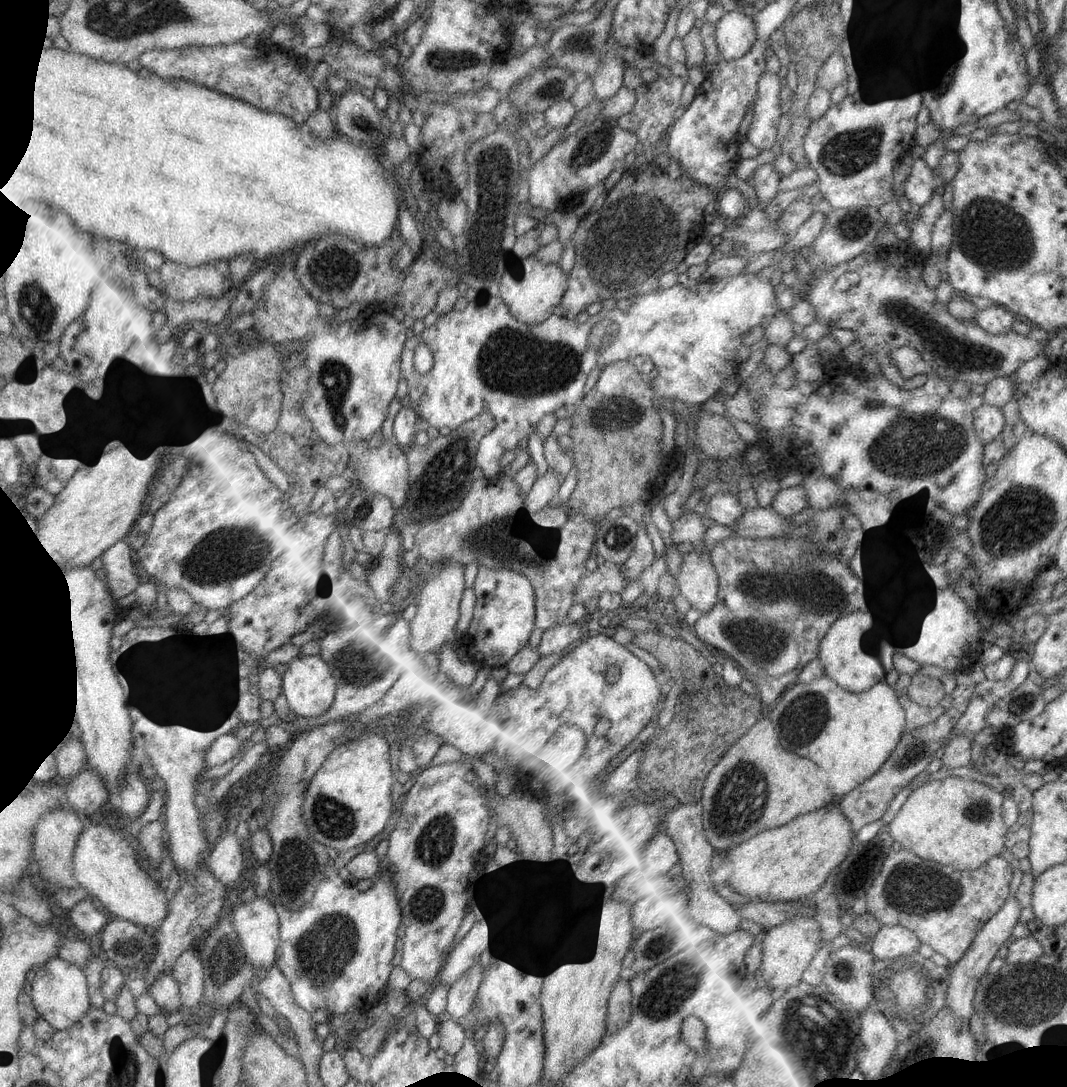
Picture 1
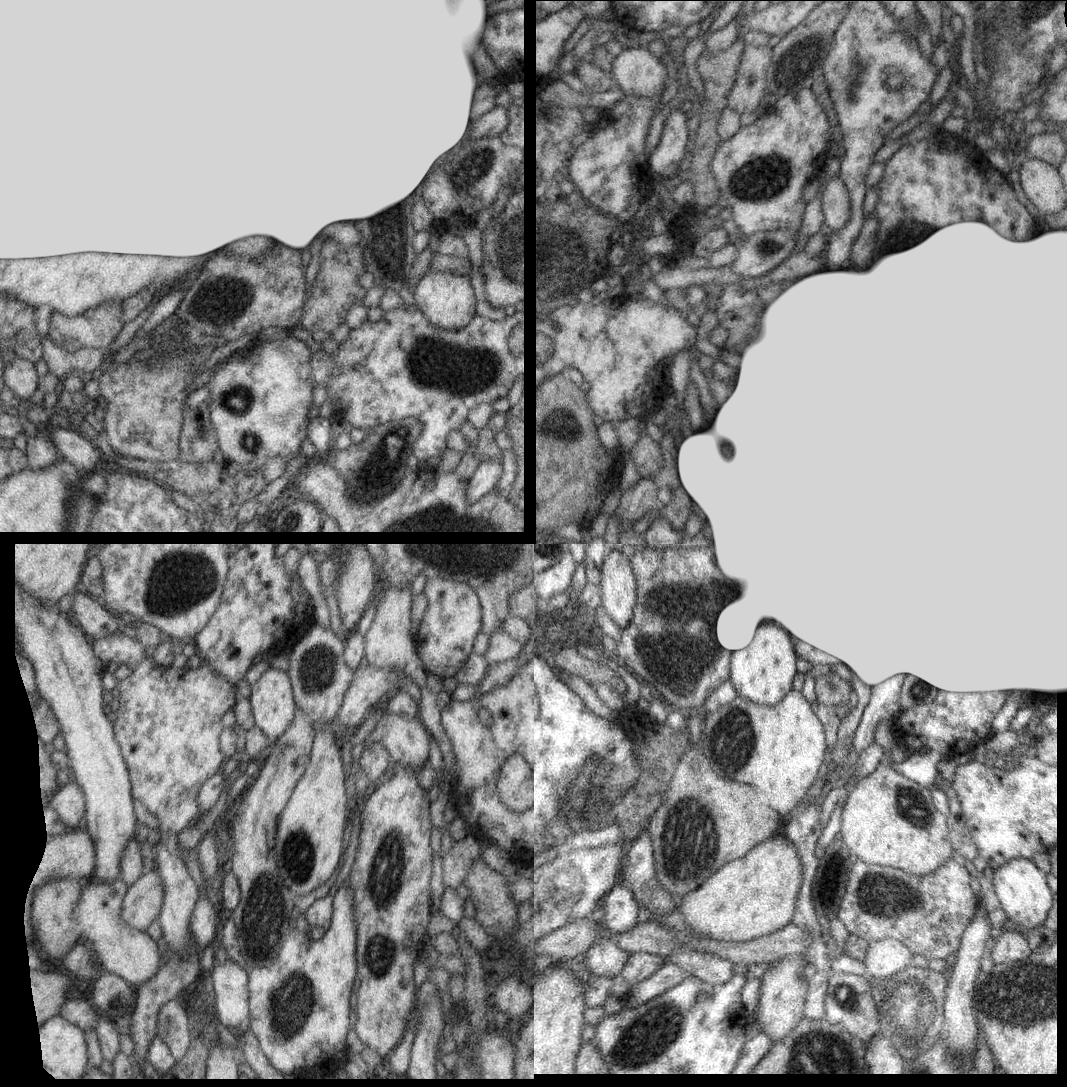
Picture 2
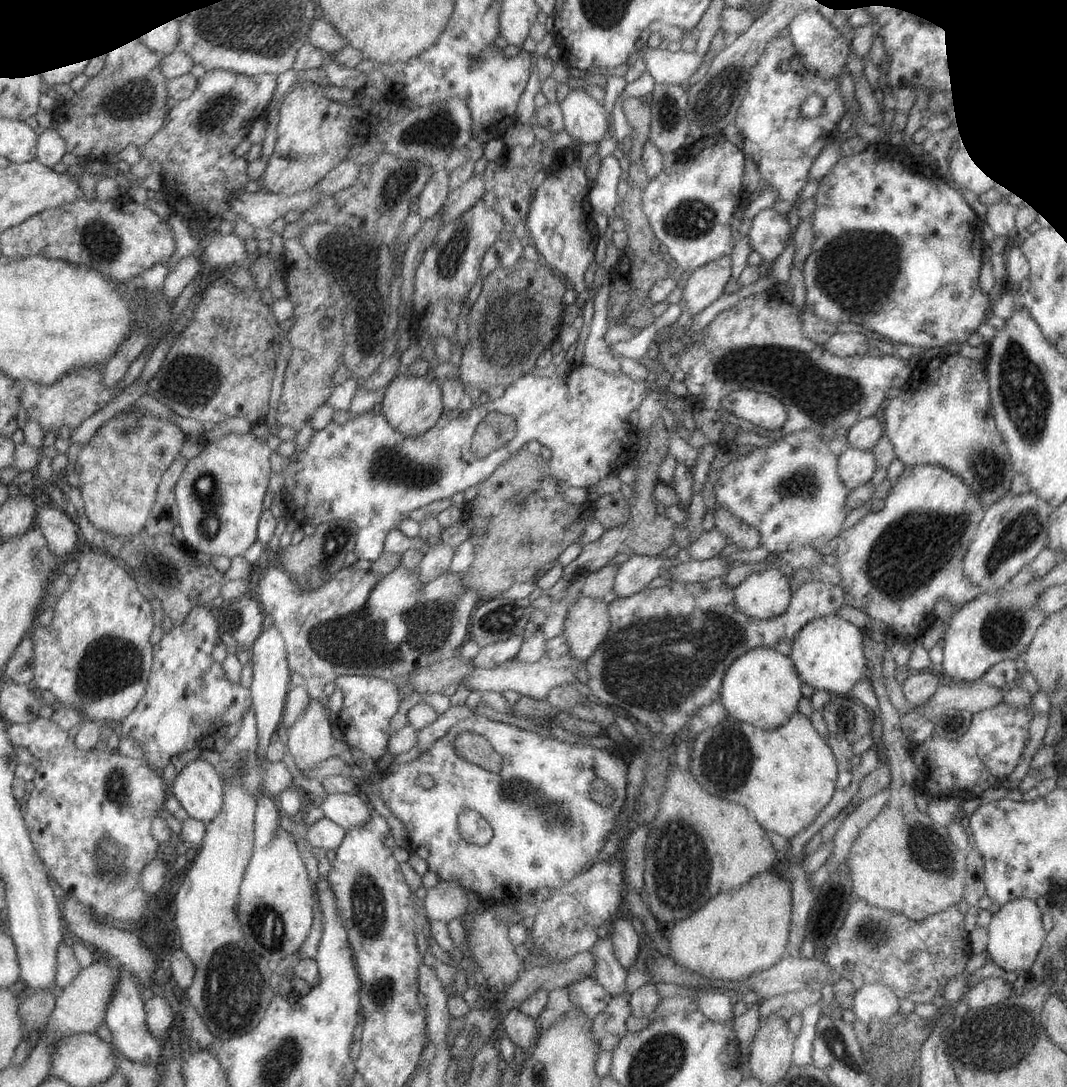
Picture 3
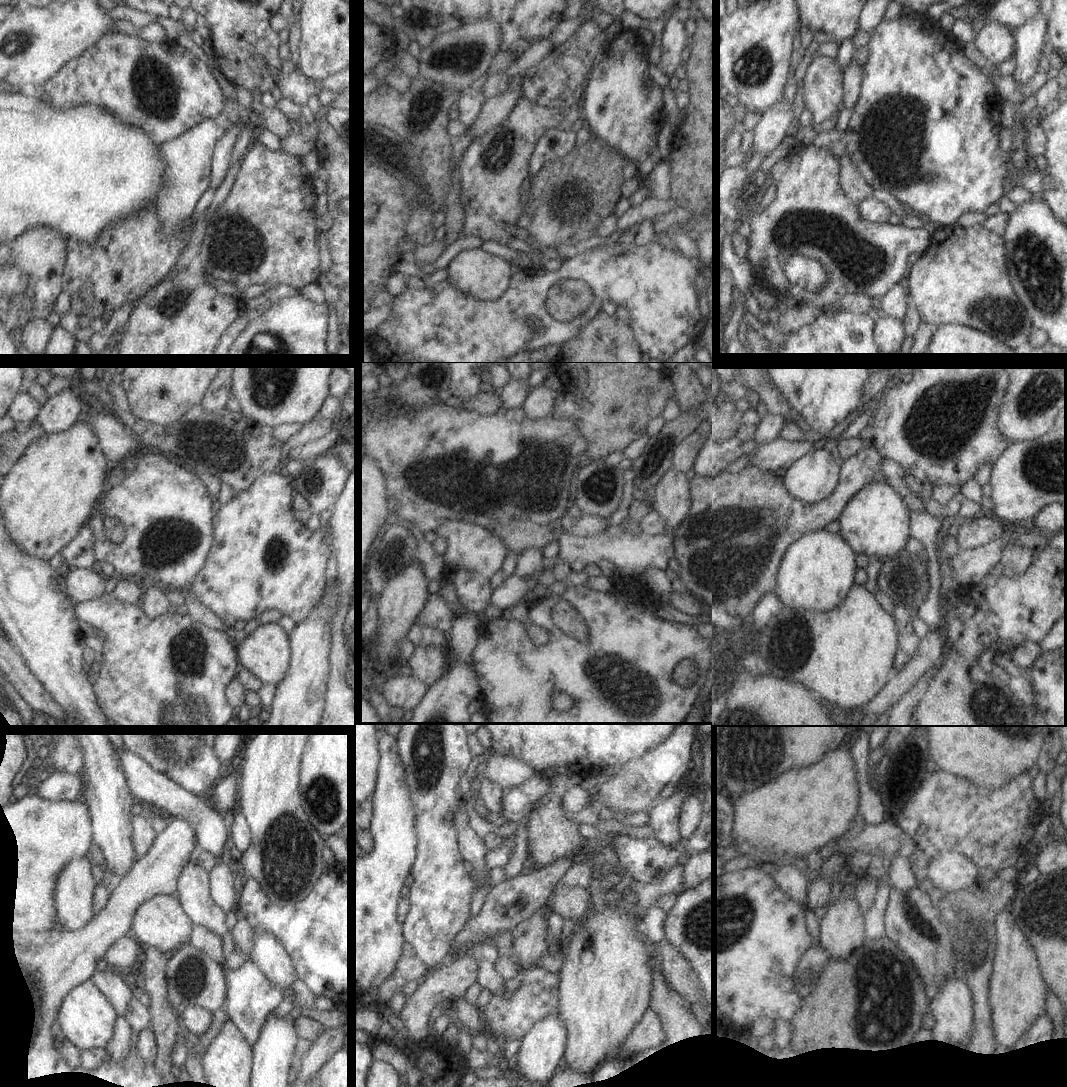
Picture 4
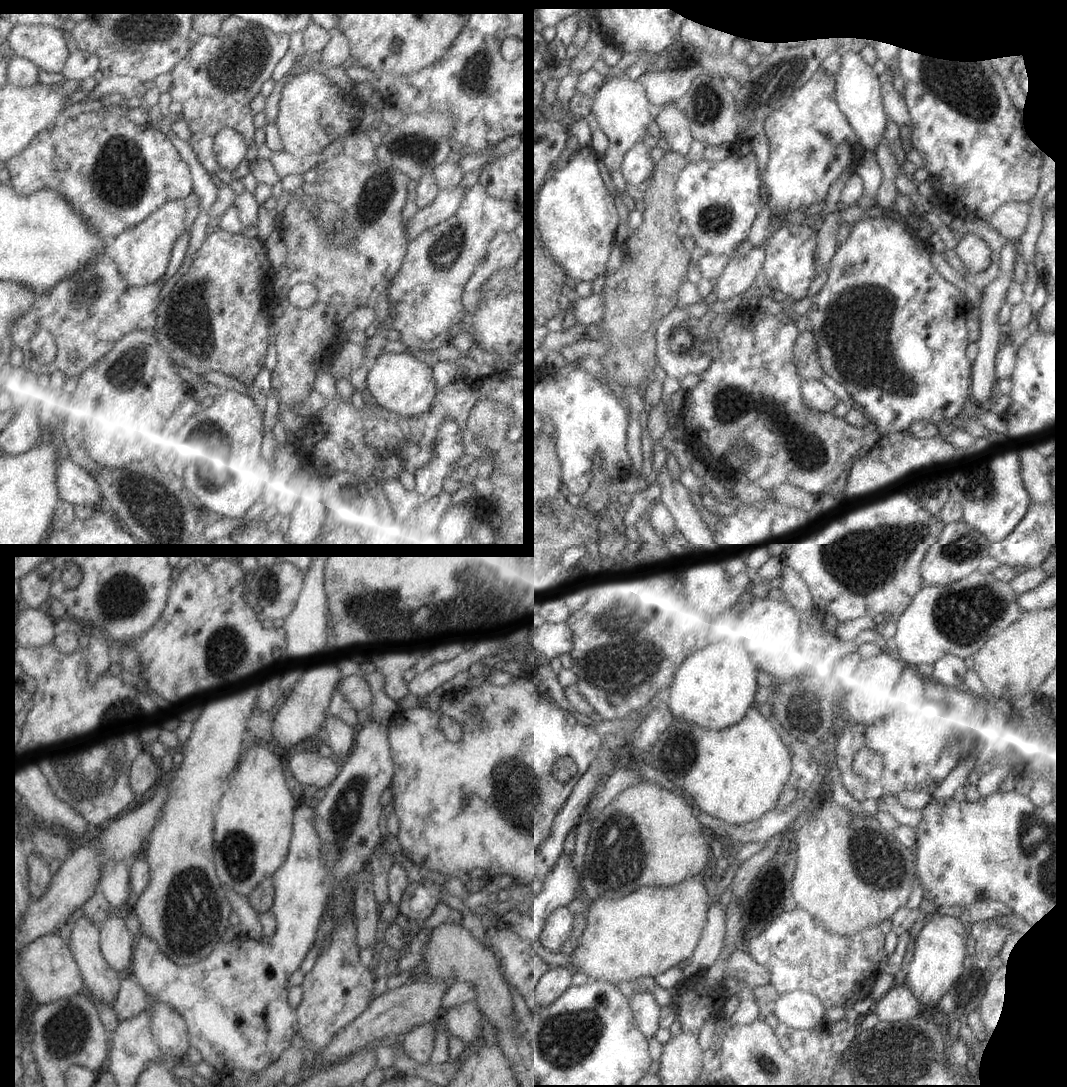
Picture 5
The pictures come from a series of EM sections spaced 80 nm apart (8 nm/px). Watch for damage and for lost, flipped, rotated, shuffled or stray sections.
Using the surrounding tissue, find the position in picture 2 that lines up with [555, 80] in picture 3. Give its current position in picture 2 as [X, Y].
[611, 41]

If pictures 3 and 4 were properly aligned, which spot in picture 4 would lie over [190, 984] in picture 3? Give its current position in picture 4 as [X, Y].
[249, 851]

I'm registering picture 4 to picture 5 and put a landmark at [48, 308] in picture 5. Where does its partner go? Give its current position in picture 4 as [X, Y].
[92, 243]

